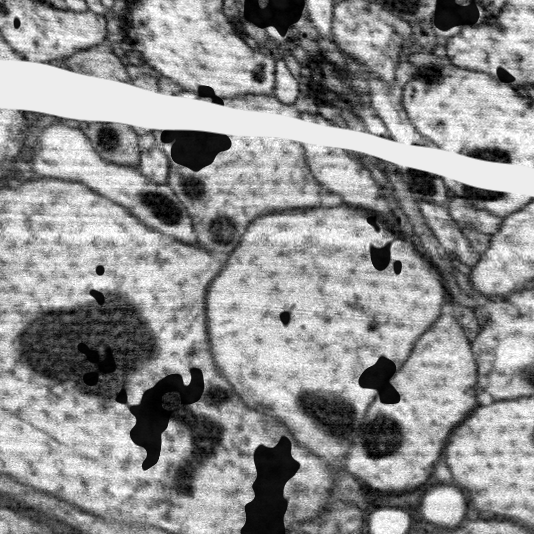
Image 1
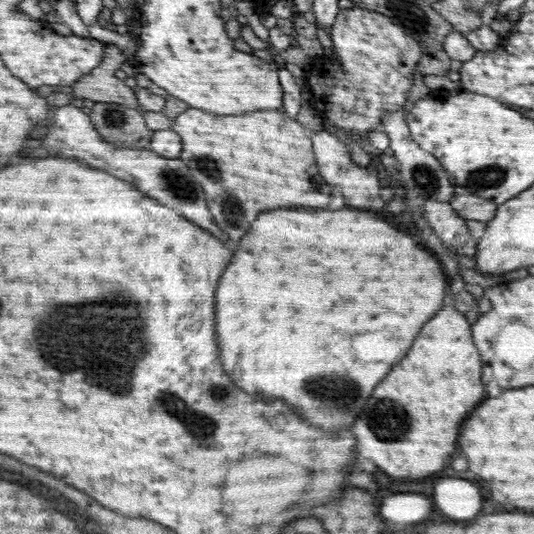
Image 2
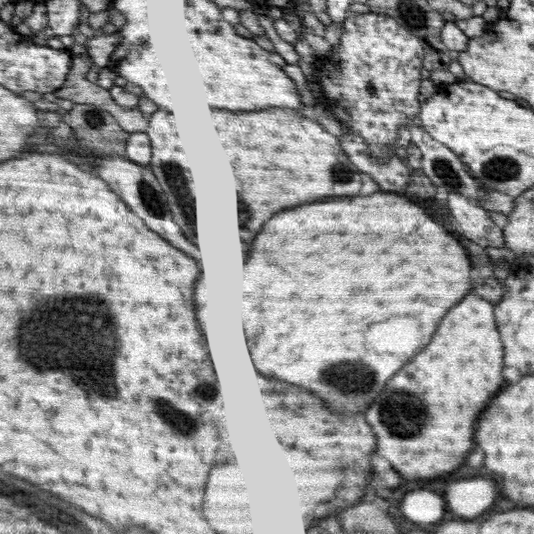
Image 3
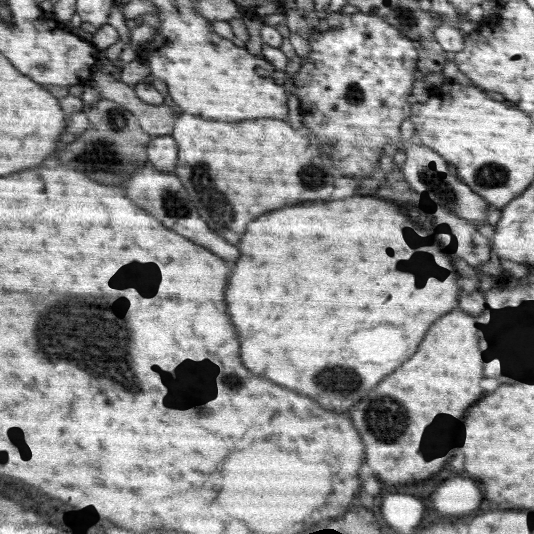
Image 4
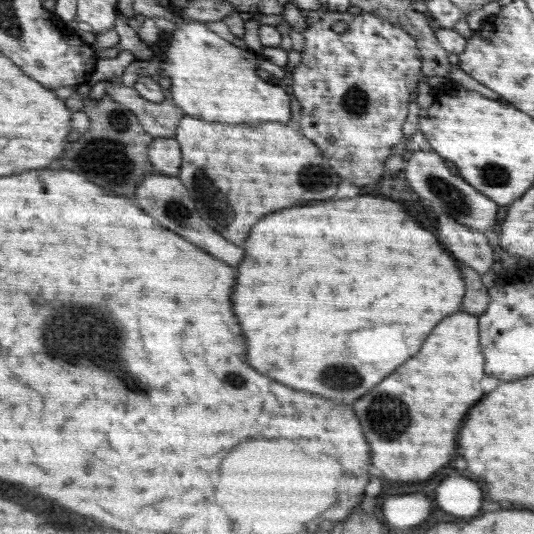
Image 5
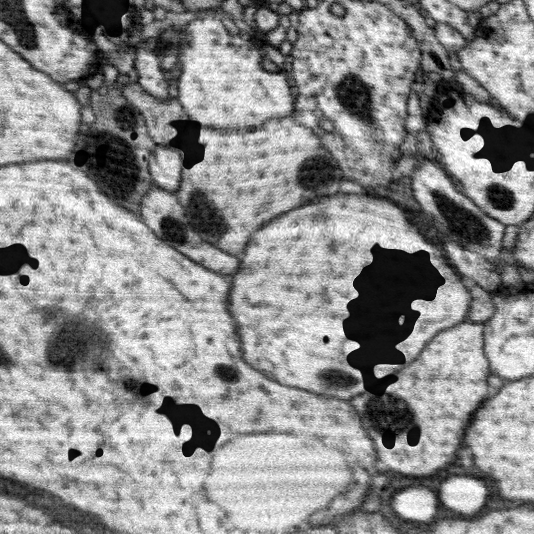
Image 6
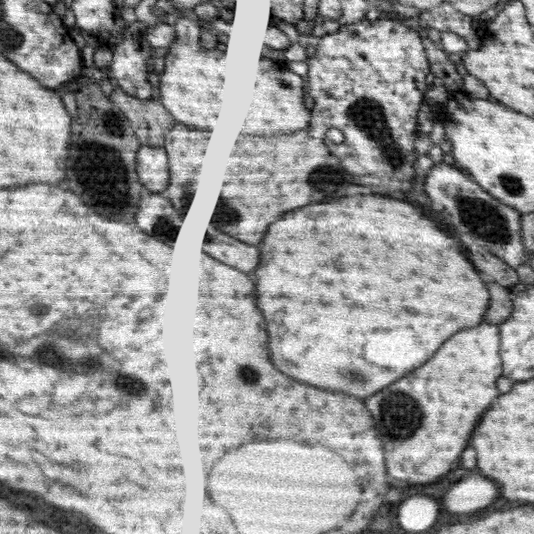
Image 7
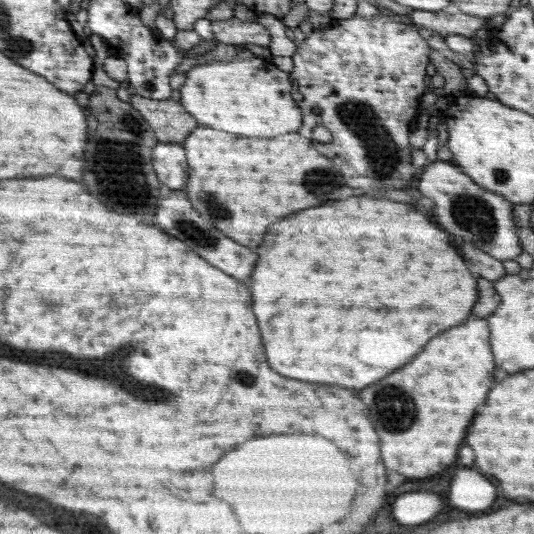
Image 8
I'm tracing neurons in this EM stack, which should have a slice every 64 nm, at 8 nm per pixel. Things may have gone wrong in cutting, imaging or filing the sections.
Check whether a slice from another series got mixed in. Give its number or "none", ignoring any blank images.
none

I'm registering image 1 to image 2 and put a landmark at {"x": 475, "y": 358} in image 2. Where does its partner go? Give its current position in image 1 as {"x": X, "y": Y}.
{"x": 473, "y": 369}

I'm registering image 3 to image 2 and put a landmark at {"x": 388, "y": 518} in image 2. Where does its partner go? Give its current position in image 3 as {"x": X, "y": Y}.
{"x": 399, "y": 518}

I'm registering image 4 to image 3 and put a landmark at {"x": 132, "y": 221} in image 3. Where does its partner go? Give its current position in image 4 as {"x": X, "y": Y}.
{"x": 150, "y": 224}

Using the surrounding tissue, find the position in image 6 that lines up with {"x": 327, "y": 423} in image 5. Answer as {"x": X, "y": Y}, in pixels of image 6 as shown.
{"x": 322, "y": 421}

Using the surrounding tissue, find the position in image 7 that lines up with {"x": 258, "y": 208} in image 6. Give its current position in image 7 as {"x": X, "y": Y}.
{"x": 268, "y": 199}

